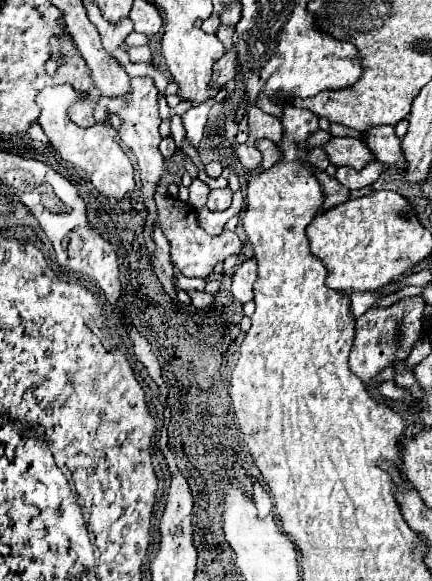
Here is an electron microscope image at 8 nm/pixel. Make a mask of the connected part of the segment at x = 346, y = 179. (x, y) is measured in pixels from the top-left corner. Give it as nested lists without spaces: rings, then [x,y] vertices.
[[[371,160],[369,164],[365,164],[361,170],[355,168],[337,168],[335,178],[349,190],[357,190],[357,188],[365,188],[369,184],[373,184],[381,174],[381,162]]]

